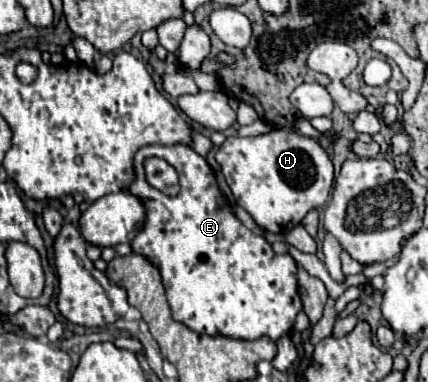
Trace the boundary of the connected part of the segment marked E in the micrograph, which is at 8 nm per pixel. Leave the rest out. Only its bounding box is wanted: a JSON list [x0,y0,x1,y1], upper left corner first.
[128,144,302,340]

